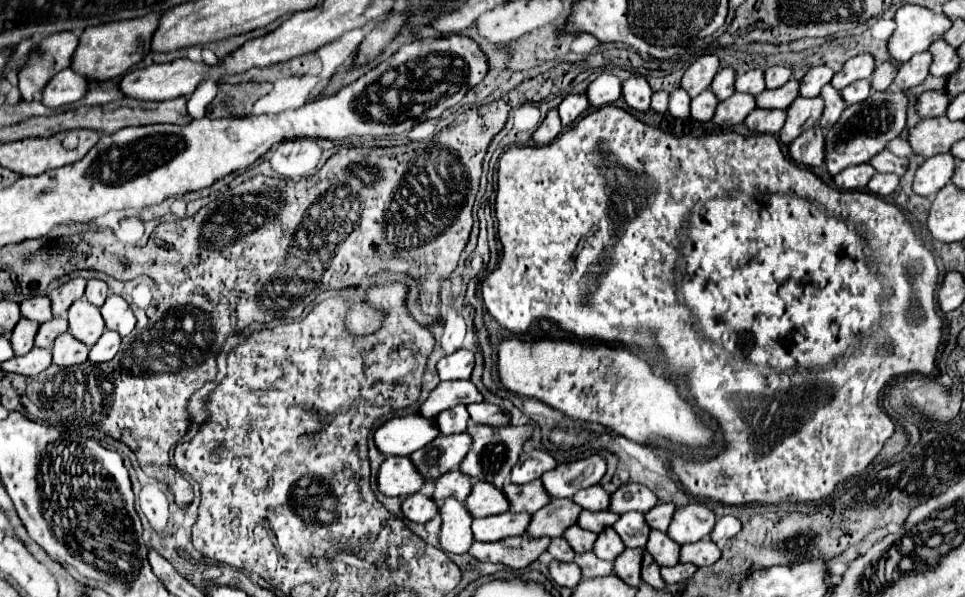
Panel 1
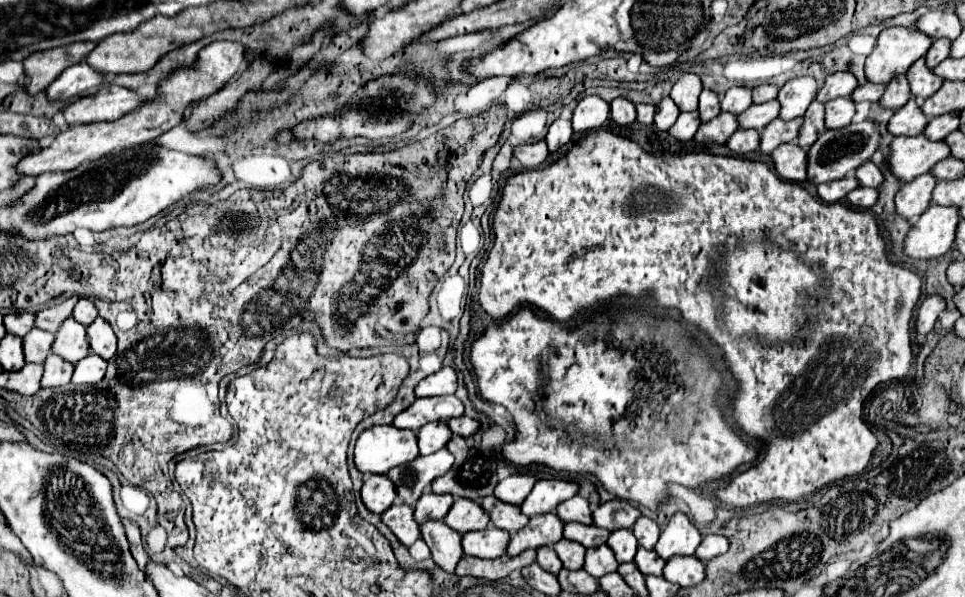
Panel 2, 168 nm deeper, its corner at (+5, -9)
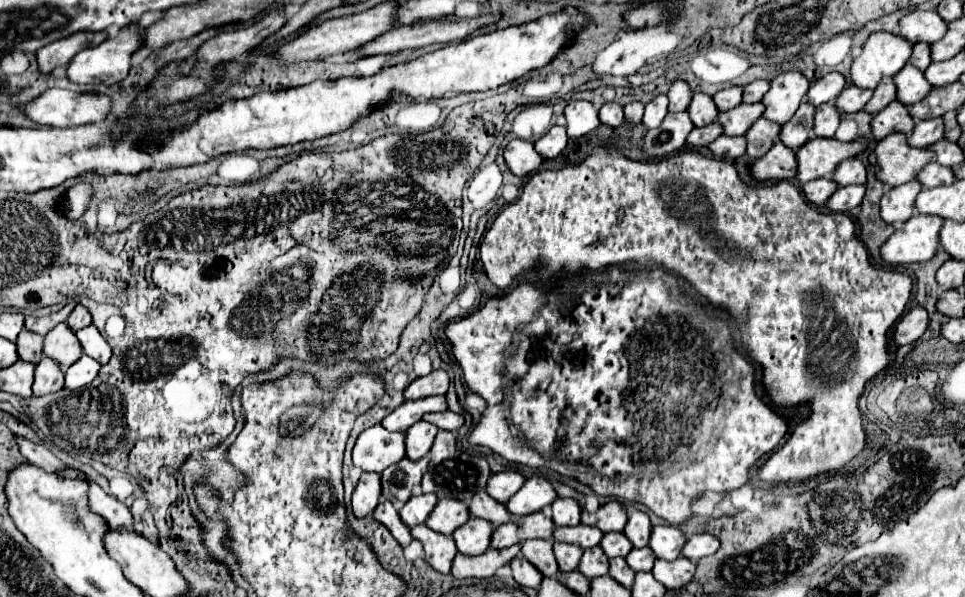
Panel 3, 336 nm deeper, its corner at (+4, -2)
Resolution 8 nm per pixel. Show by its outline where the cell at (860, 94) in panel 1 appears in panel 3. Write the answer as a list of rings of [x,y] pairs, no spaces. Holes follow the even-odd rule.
[[[832,102],[818,106],[814,116],[814,134],[822,138],[832,138],[840,124],[840,116],[842,116],[840,110]]]

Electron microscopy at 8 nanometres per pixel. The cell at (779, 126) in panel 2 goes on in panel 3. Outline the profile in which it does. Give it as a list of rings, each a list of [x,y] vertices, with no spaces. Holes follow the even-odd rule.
[[[758,118],[752,128],[746,132],[746,138],[748,138],[748,150],[746,154],[752,156],[752,158],[760,158],[764,156],[774,140],[778,140],[778,134],[780,134],[782,126],[776,124],[776,122],[770,122],[768,118]]]

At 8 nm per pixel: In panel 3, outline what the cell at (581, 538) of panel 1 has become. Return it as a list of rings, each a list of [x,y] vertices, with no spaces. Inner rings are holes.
[[[554,542],[554,554],[556,554],[560,570],[570,572],[578,568],[578,562],[582,558],[582,548],[566,544],[566,542]]]

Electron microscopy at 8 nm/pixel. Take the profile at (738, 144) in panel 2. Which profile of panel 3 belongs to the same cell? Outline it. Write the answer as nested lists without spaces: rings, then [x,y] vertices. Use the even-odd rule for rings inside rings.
[[[722,134],[708,148],[720,158],[738,158],[746,152],[746,136],[726,136],[726,134]]]

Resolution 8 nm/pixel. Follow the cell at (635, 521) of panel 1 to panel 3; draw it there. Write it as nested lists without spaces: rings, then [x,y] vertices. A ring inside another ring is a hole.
[[[608,532],[602,538],[600,548],[606,552],[608,558],[616,558],[616,556],[626,556],[632,550],[632,542],[626,538],[624,532]]]

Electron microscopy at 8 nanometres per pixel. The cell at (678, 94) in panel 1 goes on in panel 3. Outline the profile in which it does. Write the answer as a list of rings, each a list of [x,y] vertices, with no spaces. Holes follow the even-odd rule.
[[[660,94],[660,96],[656,96],[652,102],[646,104],[642,122],[644,122],[648,128],[658,128],[658,126],[662,124],[662,120],[666,118],[666,114],[668,114],[668,96],[666,96],[666,94]]]

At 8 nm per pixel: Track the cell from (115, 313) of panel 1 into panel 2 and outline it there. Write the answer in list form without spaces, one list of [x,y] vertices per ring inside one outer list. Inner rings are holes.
[[[97,317],[87,327],[87,337],[89,337],[89,349],[95,355],[103,357],[105,361],[109,361],[115,355],[115,351],[117,351],[117,337],[115,337],[111,325],[105,319]]]

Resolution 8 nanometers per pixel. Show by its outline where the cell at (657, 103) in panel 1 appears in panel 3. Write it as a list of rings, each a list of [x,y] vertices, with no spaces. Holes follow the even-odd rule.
[[[632,102],[624,106],[624,114],[626,114],[626,122],[642,122],[642,114],[644,114],[644,104],[642,102]]]

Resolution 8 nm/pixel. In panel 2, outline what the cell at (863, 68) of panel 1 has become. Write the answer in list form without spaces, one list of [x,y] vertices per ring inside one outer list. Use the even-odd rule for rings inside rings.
[[[839,71],[839,73],[833,73],[825,79],[825,83],[819,89],[815,99],[821,103],[827,103],[837,97],[851,97],[855,87],[857,87],[857,79],[849,71]]]

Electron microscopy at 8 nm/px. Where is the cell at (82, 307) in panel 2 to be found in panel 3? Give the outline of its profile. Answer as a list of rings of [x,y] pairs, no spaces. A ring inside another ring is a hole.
[[[76,304],[76,308],[72,310],[72,314],[68,318],[68,326],[72,326],[72,330],[80,330],[80,328],[88,326],[90,322],[92,322],[90,312],[82,304]]]

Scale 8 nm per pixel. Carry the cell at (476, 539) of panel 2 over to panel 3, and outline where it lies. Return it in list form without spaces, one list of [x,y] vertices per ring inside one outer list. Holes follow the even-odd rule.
[[[470,518],[466,522],[466,526],[460,526],[452,534],[452,538],[454,538],[460,554],[478,556],[478,554],[484,554],[490,548],[492,532],[494,532],[492,522],[488,522],[484,518]]]

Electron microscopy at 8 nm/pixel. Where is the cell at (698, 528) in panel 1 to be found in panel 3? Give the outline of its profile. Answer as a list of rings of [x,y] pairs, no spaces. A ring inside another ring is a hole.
[[[654,526],[652,536],[650,536],[650,548],[654,550],[656,558],[664,560],[676,560],[686,544],[686,536],[680,528],[676,526]]]

